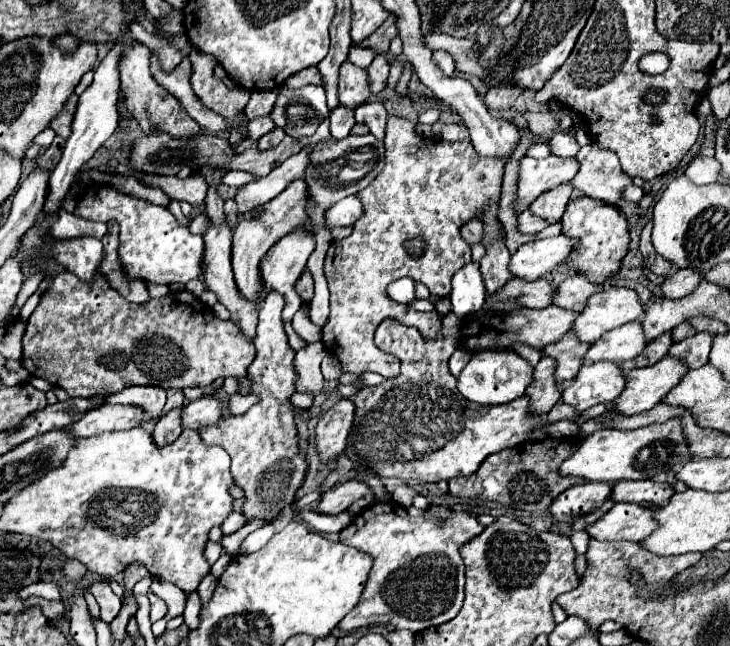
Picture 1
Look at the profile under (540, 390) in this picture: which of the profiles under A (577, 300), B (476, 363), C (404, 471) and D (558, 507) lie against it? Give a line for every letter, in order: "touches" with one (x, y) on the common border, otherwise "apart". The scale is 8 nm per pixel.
A: apart
B: touches (531, 381)
C: touches (529, 409)
D: apart

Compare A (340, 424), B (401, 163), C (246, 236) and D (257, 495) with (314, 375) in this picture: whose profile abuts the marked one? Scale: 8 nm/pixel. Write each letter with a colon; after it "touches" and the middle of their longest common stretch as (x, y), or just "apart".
A: apart
B: touches (324, 345)
C: apart
D: touches (295, 371)

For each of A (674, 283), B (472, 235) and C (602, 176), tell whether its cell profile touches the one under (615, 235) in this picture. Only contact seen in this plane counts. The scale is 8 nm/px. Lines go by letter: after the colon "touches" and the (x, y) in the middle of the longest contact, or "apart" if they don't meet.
A: apart
B: apart
C: touches (598, 200)

